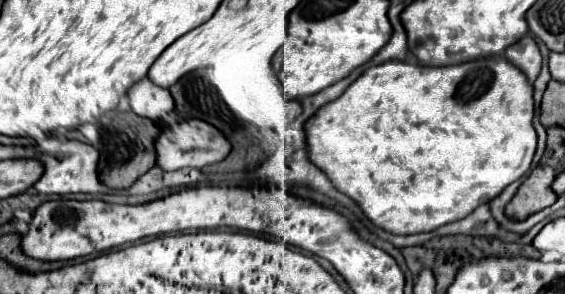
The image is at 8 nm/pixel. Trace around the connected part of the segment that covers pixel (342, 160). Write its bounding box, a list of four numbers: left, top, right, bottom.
[308,57,536,235]

